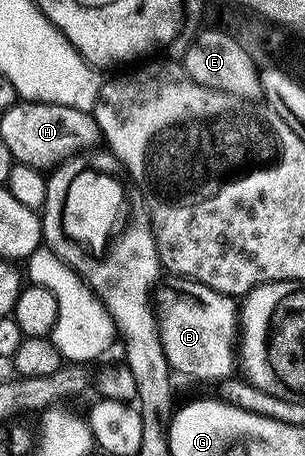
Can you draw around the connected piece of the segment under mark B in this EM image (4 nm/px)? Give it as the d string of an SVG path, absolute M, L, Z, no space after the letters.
M176 277L168 282L172 283L155 288L154 322L169 368L175 374L177 371L180 375L193 375L196 379L222 378L228 371L228 346L234 343L237 300L195 283L193 279Z

